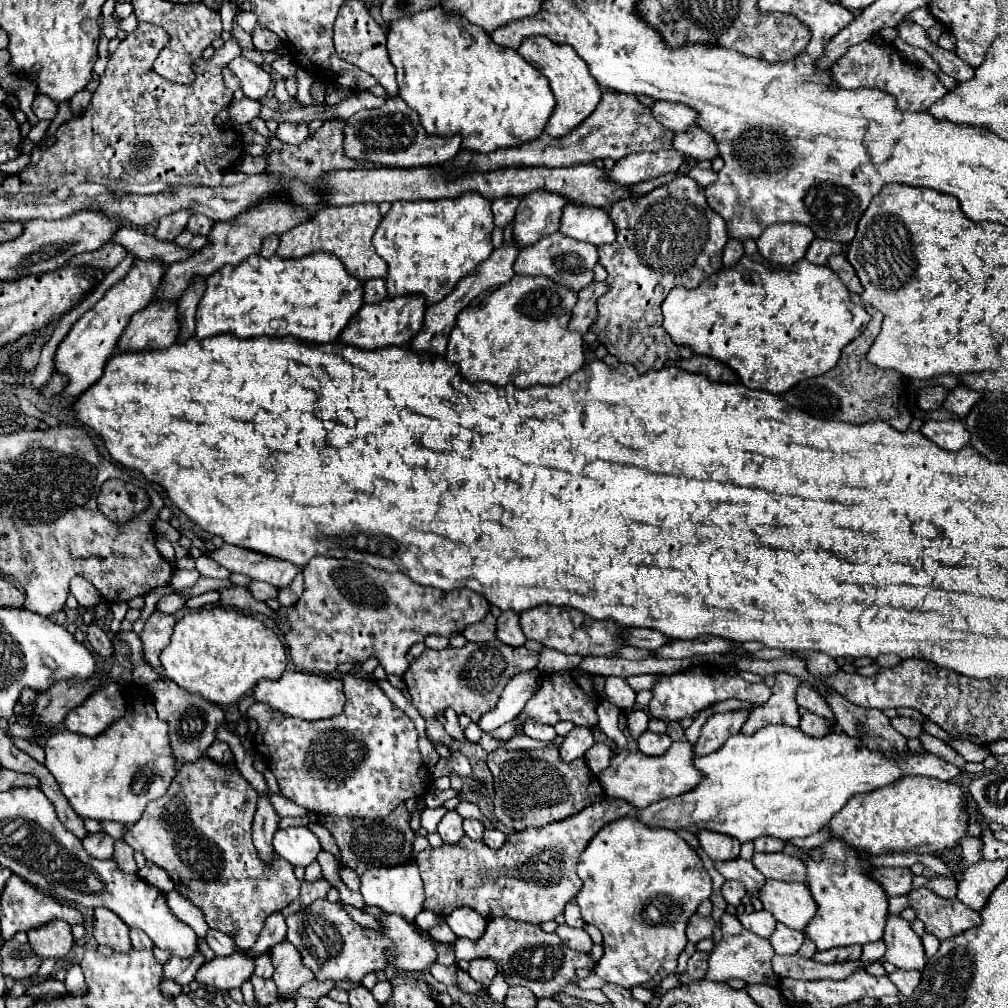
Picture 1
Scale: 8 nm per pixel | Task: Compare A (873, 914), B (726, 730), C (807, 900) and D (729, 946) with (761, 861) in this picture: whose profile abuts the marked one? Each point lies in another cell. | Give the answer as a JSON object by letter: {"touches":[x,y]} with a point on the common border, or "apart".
{"A":{"touches":[806,871]},"B":"apart","C":{"touches":[788,881]},"D":"apart"}

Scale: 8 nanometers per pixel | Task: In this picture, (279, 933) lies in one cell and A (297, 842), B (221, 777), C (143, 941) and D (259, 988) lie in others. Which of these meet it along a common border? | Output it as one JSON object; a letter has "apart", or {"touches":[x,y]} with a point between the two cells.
{"A":"apart","B":{"touches":[262,929]},"C":"apart","D":"apart"}

